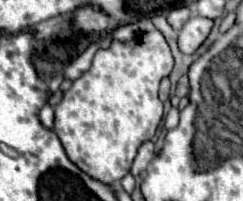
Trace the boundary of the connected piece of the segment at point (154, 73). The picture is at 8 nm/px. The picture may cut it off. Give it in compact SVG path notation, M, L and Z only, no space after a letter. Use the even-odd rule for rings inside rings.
M158 30L140 32L130 42L114 40L108 50L98 50L92 68L72 82L72 88L64 92L62 102L54 108L54 132L60 138L68 158L92 178L104 184L120 182L132 166L132 160L142 146L150 140L162 120L162 102L158 98L158 84L172 72L174 58L164 36Z

